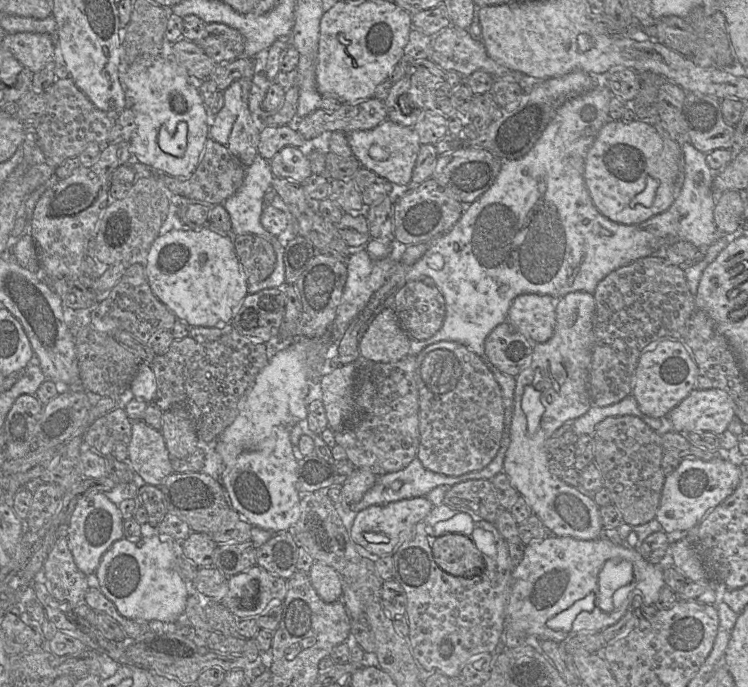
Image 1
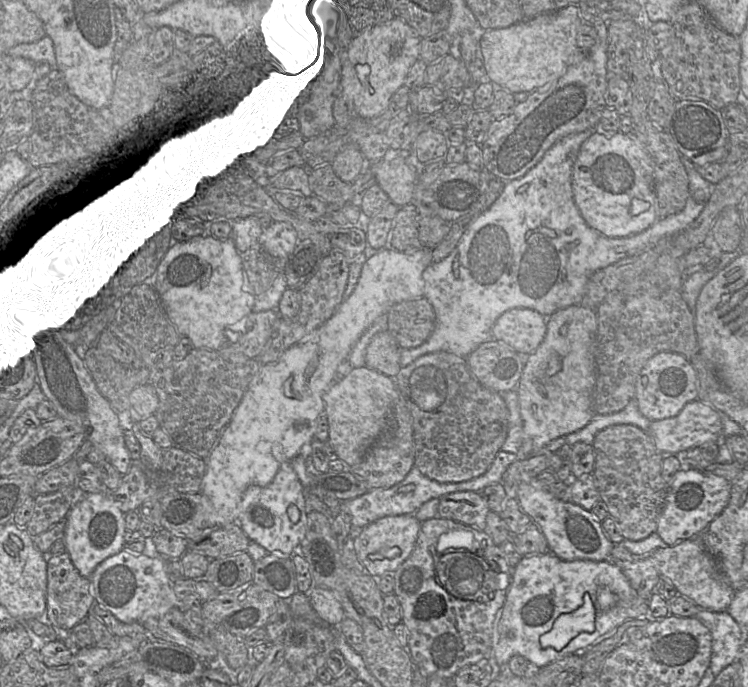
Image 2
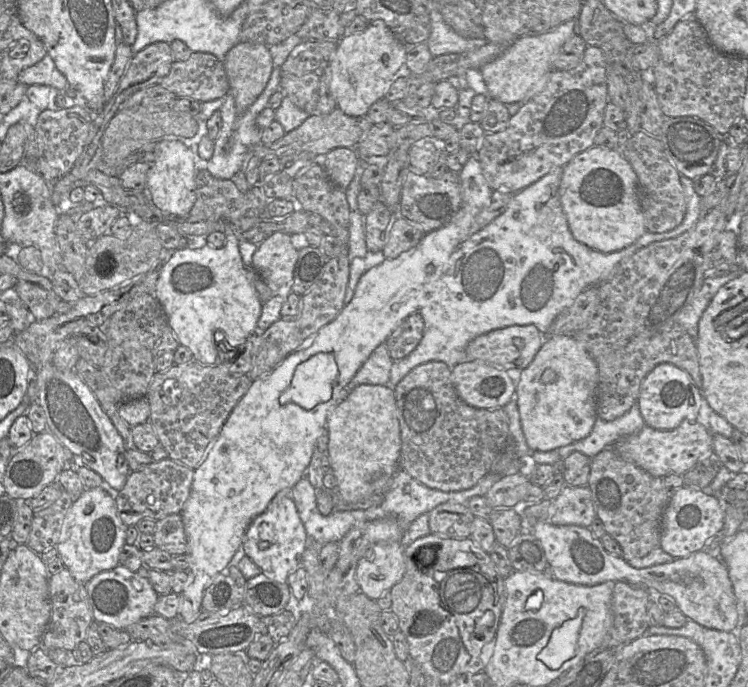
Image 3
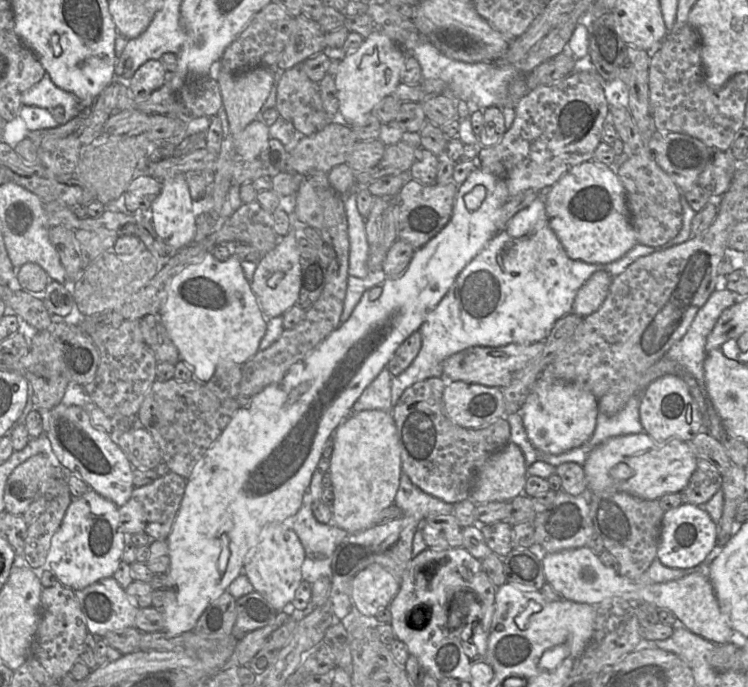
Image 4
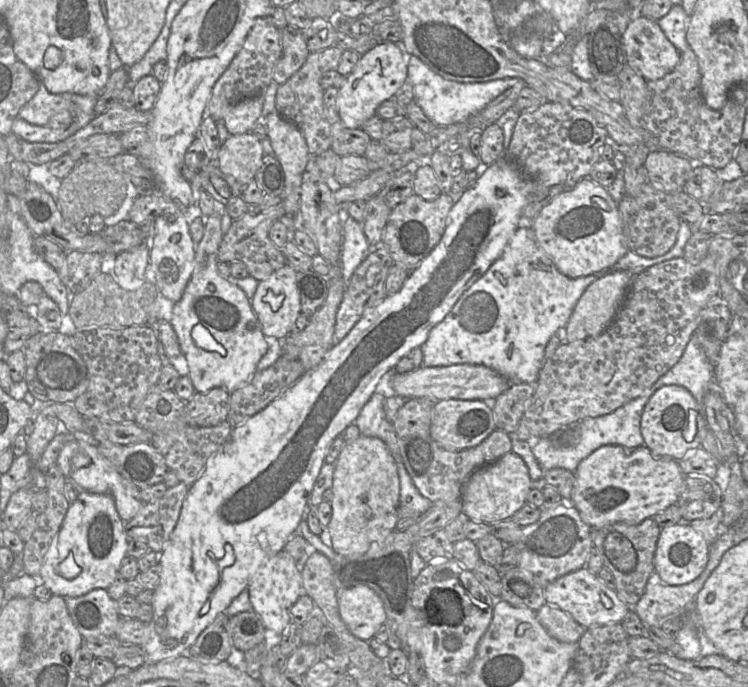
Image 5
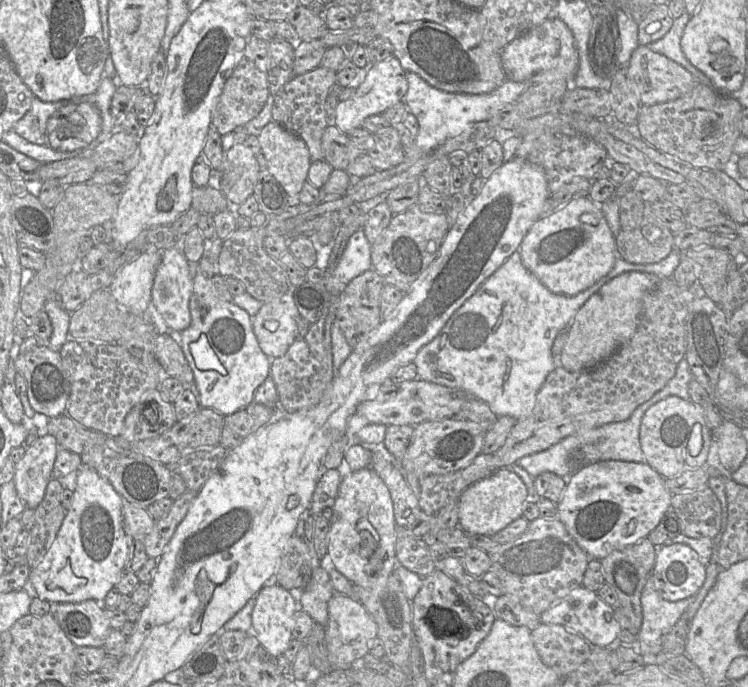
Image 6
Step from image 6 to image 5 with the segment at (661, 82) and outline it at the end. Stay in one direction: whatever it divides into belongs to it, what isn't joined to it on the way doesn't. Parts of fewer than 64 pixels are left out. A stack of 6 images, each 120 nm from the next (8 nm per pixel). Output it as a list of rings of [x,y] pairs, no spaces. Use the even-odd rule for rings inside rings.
[[[635,16],[628,24],[621,36],[622,47],[626,54],[626,62],[646,82],[661,79],[670,73],[679,63],[680,53],[667,39],[661,30],[658,21],[643,16]]]

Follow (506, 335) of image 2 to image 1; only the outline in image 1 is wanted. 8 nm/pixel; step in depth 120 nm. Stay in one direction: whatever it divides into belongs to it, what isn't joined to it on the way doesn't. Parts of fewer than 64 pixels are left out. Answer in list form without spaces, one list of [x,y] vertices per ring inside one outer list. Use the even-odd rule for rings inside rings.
[[[521,294],[513,300],[507,321],[536,344],[546,342],[555,330],[556,304],[550,295]]]

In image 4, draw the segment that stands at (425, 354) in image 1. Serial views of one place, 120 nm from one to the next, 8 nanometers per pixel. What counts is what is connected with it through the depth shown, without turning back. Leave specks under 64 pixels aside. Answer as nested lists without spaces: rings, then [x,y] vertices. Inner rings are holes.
[[[443,376],[430,377],[408,387],[393,406],[392,416],[397,429],[402,471],[425,493],[456,504],[470,498],[476,472],[486,458],[510,442],[510,424],[505,416],[479,429],[463,428],[452,423],[445,415],[443,406],[446,382]]]

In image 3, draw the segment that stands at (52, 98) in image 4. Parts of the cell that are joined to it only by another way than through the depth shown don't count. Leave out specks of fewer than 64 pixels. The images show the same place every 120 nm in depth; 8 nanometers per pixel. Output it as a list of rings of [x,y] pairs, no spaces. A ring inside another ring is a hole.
[[[46,54],[38,63],[23,69],[18,80],[26,85],[44,85],[58,91],[64,90],[69,86],[66,78],[57,69],[52,58]]]

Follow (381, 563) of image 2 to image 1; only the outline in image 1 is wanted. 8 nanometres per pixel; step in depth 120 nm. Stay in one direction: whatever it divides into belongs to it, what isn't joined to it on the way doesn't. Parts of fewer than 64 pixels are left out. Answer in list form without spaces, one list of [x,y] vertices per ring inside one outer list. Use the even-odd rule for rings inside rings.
[[[426,496],[403,499],[384,505],[373,505],[356,513],[350,536],[352,541],[375,557],[393,555],[397,547],[411,537],[415,525],[424,520],[434,506]]]

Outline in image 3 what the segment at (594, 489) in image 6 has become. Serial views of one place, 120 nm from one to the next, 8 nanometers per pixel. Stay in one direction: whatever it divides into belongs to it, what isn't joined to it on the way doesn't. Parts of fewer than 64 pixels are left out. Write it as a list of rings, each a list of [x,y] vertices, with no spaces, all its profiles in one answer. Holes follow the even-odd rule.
[[[688,420],[669,431],[645,426],[642,431],[618,440],[613,446],[623,458],[635,463],[649,474],[661,478],[670,474],[683,476],[700,460],[713,455],[712,433],[697,421]]]

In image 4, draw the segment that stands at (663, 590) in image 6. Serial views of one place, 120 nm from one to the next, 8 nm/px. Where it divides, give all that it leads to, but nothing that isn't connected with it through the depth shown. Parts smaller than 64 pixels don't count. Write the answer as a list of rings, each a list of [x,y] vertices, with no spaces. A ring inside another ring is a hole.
[[[682,503],[665,512],[657,558],[669,568],[695,570],[716,545],[717,525],[703,507]]]

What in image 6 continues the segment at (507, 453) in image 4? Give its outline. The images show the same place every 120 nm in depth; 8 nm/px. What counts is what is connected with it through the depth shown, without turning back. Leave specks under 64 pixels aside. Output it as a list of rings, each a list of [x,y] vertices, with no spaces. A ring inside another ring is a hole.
[[[511,467],[500,468],[461,493],[458,498],[459,526],[468,534],[493,536],[521,517],[528,501],[528,491],[520,477]]]

